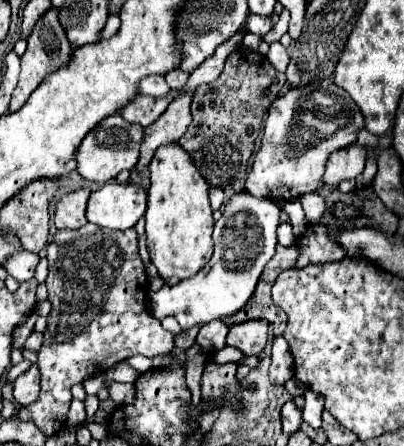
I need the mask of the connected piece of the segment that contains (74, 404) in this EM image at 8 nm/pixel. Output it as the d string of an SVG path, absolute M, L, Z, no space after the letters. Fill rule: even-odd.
M76 398L72 399L70 404L69 412L67 415L67 420L65 422L66 430L75 430L75 426L82 424L86 420L86 411L84 402ZM71 428L71 429L70 429Z

